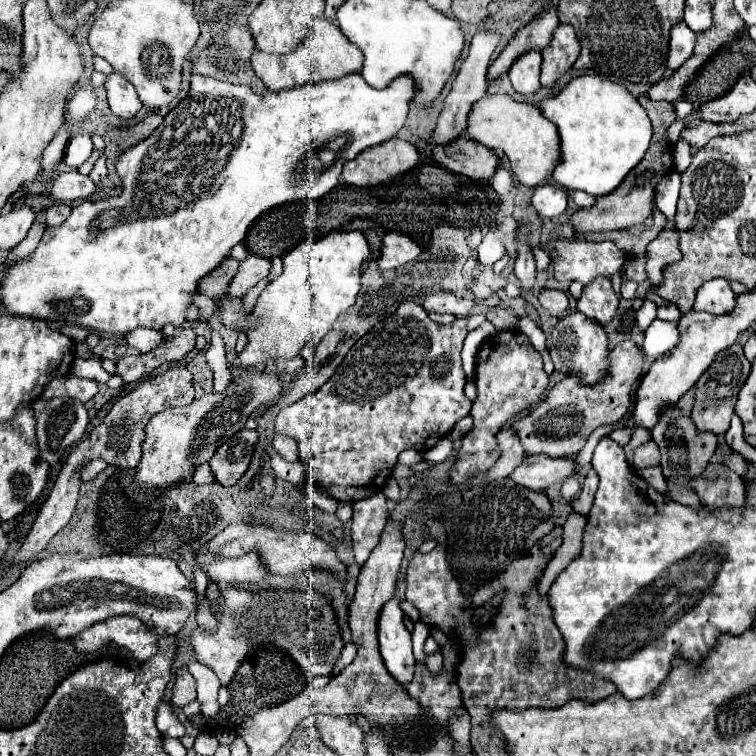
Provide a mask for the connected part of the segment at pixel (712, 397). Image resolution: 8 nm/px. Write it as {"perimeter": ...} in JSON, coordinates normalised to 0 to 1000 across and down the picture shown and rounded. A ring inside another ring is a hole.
{"perimeter":[[[972,451],[964,462],[954,464],[940,480],[940,485],[925,499],[919,509],[922,520],[919,520],[919,536],[914,544],[914,554],[919,557],[919,562],[925,562],[927,570],[940,570],[946,575],[959,573],[967,557],[967,546],[972,541],[975,520],[983,512],[983,504],[991,499],[991,483],[993,480],[985,475],[983,459],[978,456],[978,451]]]}

